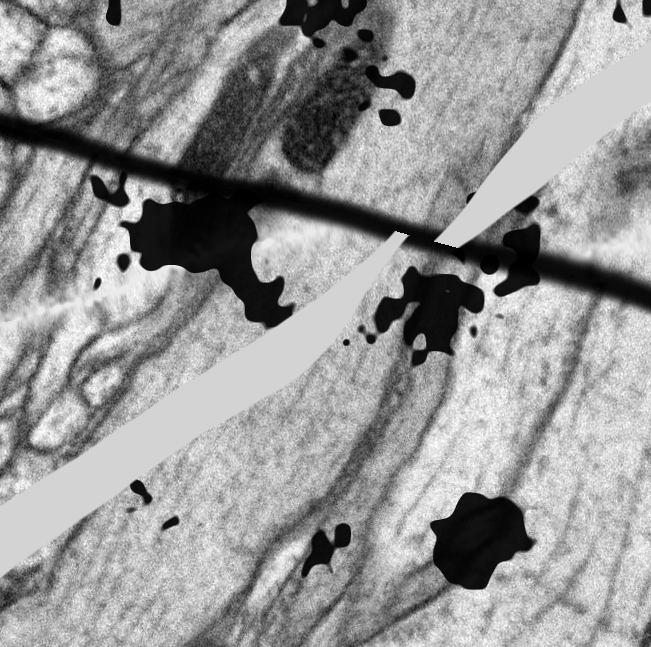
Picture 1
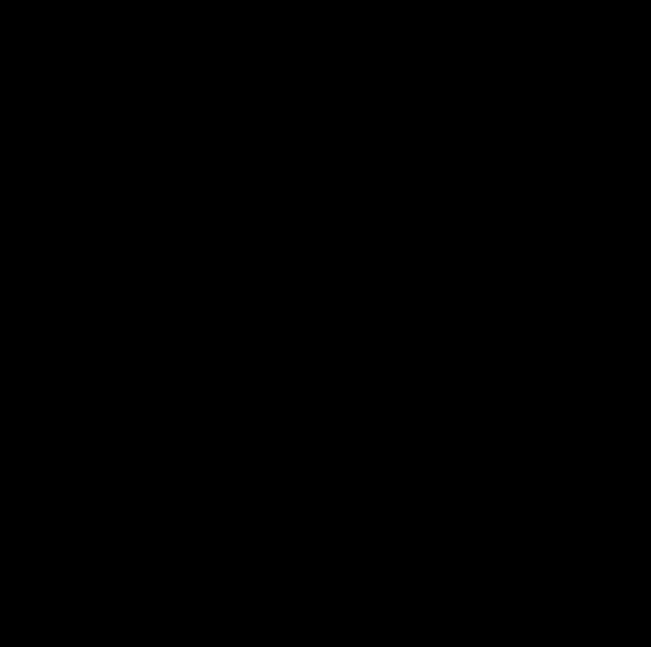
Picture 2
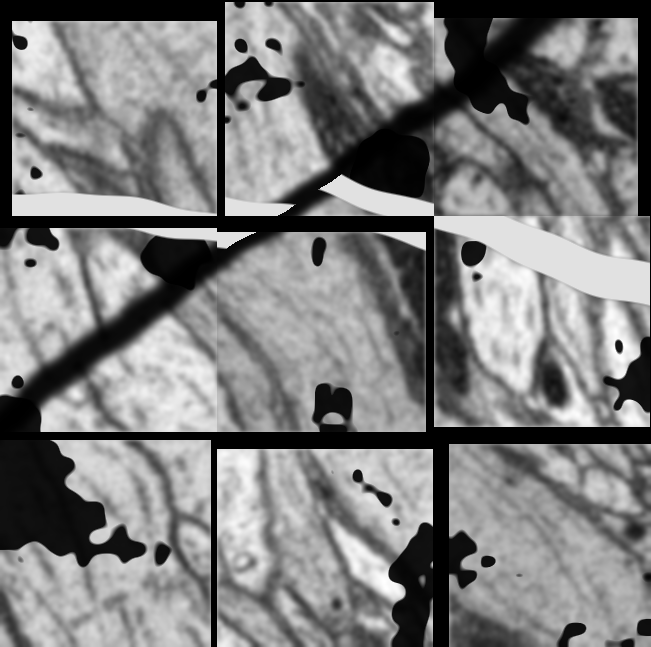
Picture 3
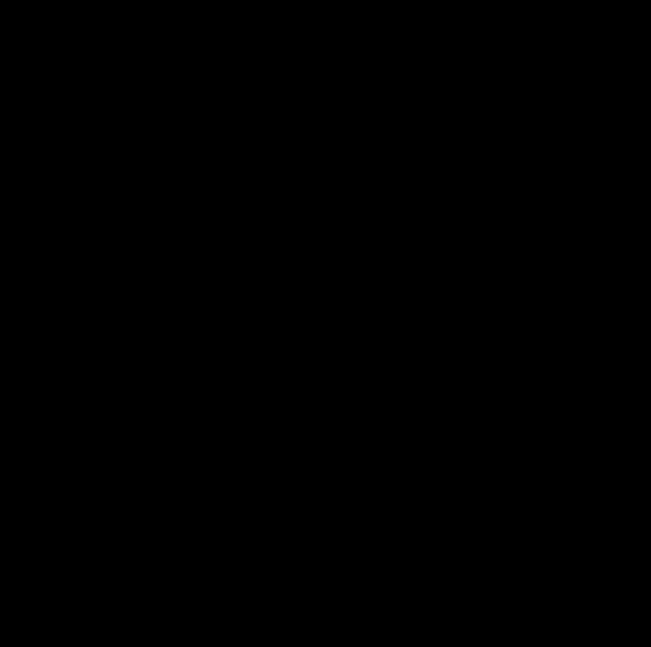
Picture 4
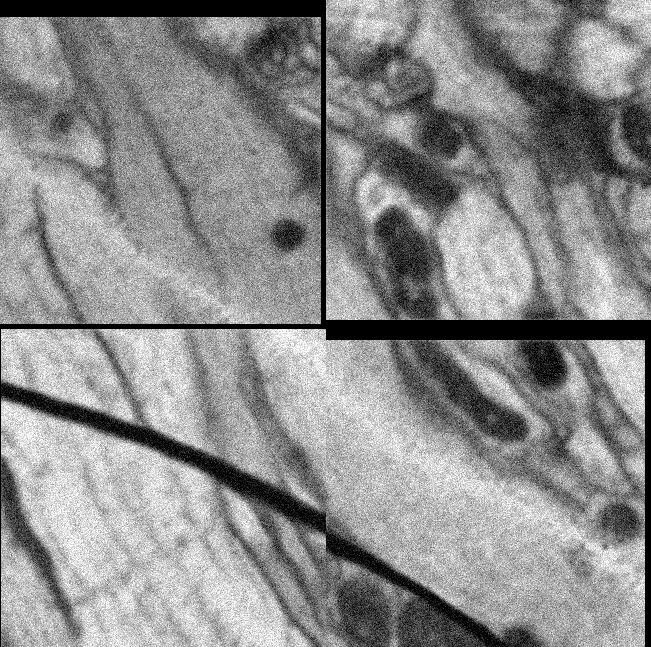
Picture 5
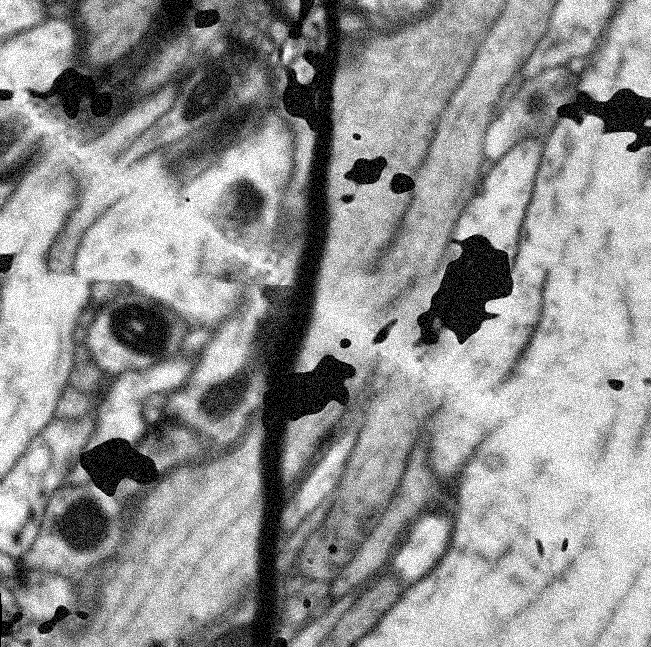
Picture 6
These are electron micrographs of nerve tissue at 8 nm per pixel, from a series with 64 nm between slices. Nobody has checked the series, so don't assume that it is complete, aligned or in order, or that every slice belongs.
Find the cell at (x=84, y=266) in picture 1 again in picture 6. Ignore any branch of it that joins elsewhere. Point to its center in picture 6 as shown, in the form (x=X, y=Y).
(x=137, y=249)

